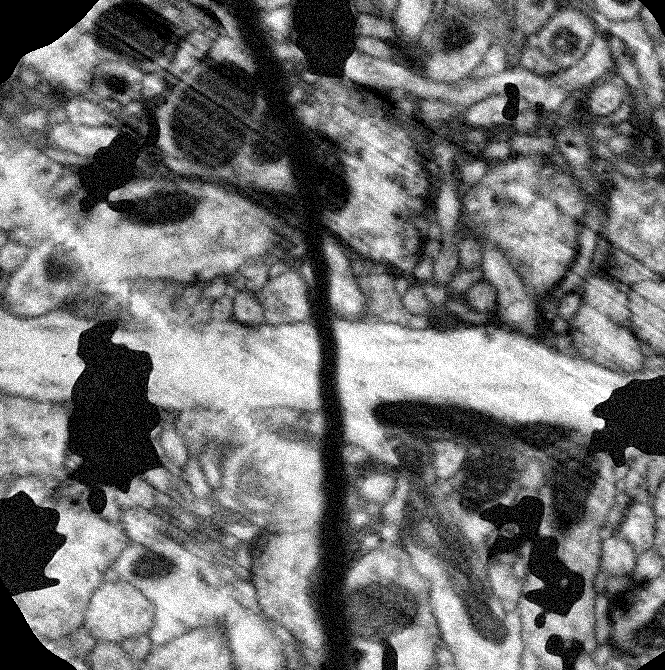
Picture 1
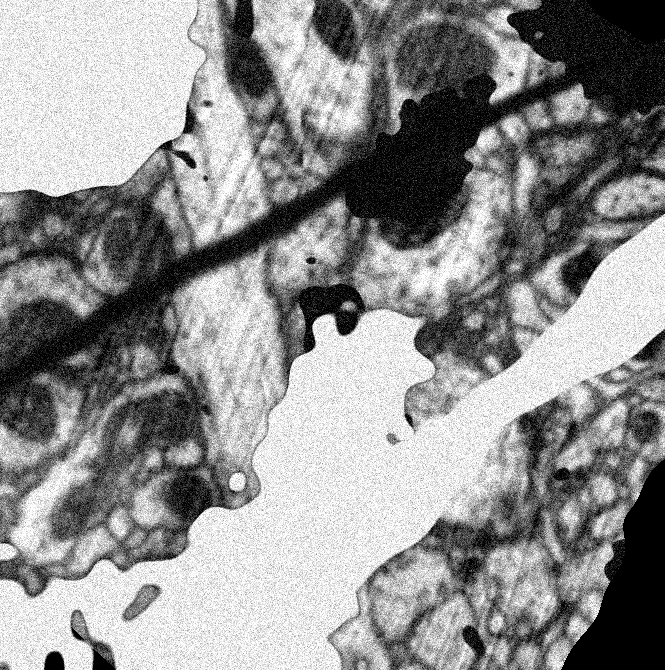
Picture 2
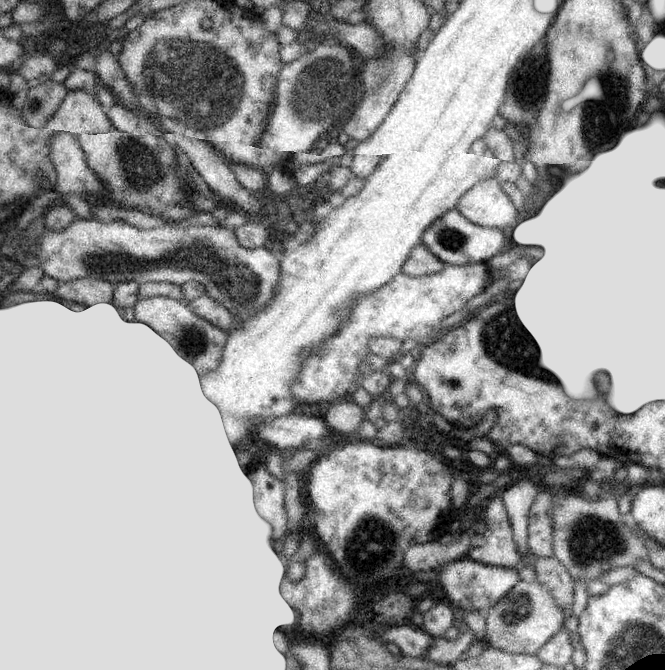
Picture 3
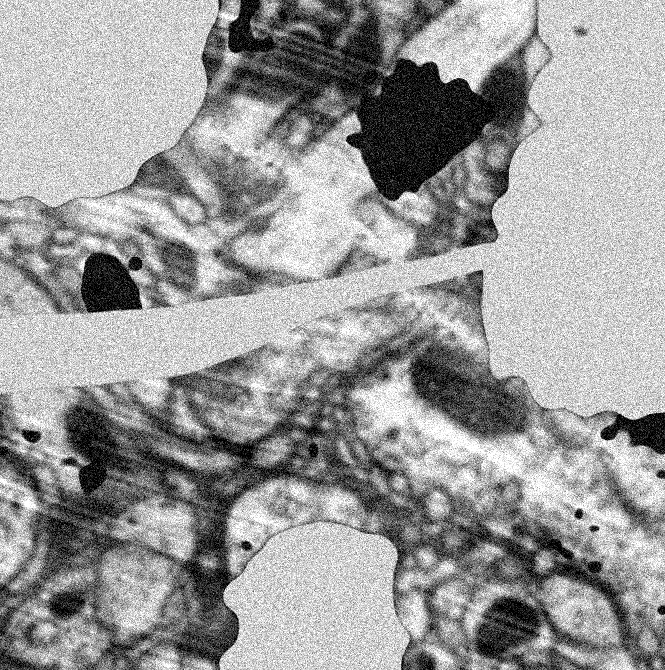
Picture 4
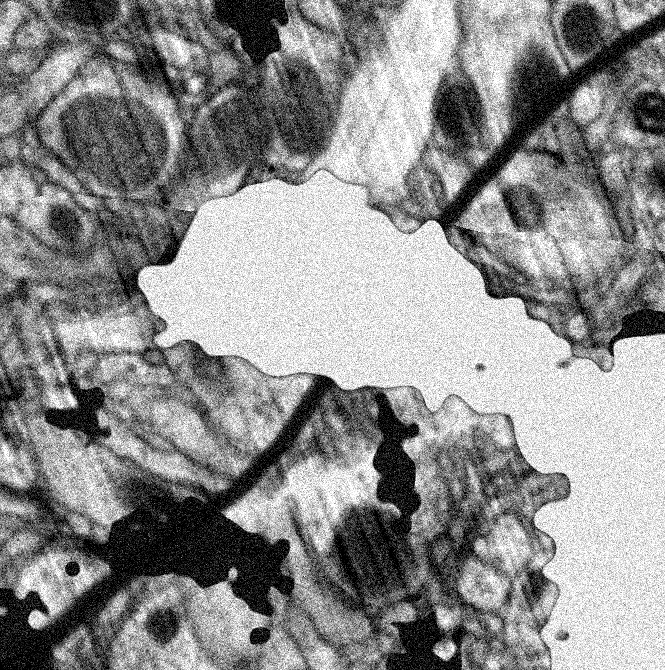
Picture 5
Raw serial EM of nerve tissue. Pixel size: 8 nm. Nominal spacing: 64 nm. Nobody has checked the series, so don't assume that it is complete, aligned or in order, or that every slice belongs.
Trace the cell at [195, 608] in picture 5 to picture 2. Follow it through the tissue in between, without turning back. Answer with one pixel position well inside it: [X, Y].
[448, 638]

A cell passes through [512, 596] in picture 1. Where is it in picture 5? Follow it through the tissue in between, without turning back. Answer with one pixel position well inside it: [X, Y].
[58, 369]

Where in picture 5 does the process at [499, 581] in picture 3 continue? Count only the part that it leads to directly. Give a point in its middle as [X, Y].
[481, 586]

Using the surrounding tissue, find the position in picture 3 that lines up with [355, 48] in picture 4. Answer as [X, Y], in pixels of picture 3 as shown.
[376, 66]

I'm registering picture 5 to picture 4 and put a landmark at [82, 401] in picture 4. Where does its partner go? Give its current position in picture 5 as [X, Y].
[121, 462]

